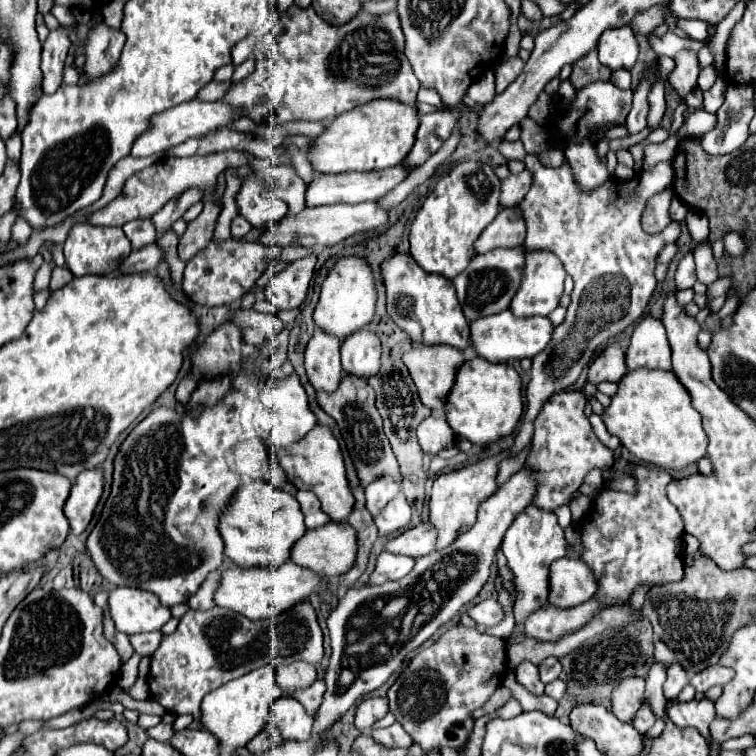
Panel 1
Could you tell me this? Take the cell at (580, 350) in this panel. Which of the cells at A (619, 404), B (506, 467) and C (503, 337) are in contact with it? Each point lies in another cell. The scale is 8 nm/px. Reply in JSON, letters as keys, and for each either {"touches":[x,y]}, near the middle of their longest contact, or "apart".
{"A":"apart","B":{"touches":[520,451]},"C":{"touches":[546,343]}}

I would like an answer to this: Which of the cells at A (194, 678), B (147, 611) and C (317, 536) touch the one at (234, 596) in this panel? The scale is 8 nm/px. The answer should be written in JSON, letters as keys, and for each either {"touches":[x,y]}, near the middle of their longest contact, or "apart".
{"A":{"touches":[261,618]},"B":"apart","C":{"touches":[306,568]}}

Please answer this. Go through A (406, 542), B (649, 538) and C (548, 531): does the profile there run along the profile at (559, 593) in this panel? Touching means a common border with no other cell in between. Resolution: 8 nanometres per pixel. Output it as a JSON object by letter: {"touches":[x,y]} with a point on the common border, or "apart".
{"A":"apart","B":{"touches":[591,574]},"C":{"touches":[548,575]}}

